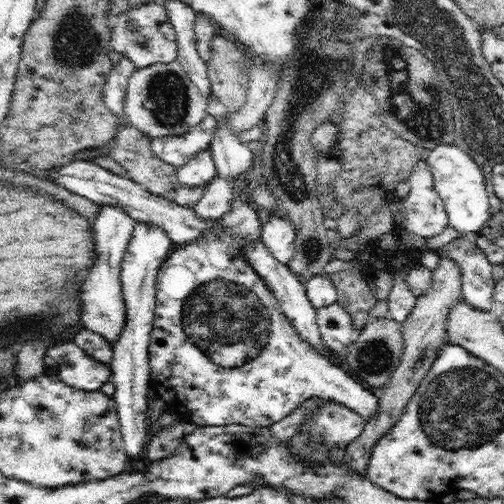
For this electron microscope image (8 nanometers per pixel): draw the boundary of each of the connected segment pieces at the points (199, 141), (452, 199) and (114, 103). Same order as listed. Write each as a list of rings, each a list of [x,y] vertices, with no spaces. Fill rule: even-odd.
[[[207,114],[200,124],[186,128],[186,132],[180,136],[158,136],[151,139],[151,149],[160,160],[179,167],[196,153],[210,147],[214,128],[216,119]]]
[[[455,144],[435,146],[429,152],[426,161],[433,174],[435,189],[444,201],[449,224],[462,236],[464,234],[477,235],[480,228],[487,223],[491,213],[483,170],[470,155]]]
[[[125,56],[112,67],[112,71],[108,74],[108,79],[103,86],[103,101],[105,107],[119,118],[120,124],[130,123],[126,118],[126,113],[124,113],[124,98],[126,98],[128,80],[137,69],[133,62],[130,62]]]

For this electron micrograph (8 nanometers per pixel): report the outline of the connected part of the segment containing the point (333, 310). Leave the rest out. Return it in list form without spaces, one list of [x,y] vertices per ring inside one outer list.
[[[338,302],[317,310],[317,323],[323,342],[335,353],[346,354],[346,348],[361,334],[360,329],[354,329],[351,315]]]

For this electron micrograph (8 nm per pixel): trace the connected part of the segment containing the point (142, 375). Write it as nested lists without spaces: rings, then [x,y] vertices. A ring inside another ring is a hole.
[[[136,221],[128,242],[121,268],[121,290],[126,304],[126,322],[120,338],[116,340],[112,351],[111,378],[115,384],[113,399],[120,422],[121,437],[126,454],[134,460],[144,456],[146,434],[148,434],[148,400],[146,395],[150,385],[150,365],[148,364],[150,334],[155,318],[157,275],[160,265],[168,258],[172,239],[165,230],[156,228],[147,222]]]

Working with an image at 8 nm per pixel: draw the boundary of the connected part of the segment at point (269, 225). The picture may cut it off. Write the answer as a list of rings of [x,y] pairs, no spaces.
[[[274,213],[269,221],[263,224],[260,239],[276,260],[287,264],[295,253],[295,238],[296,231],[290,218],[281,213]]]

